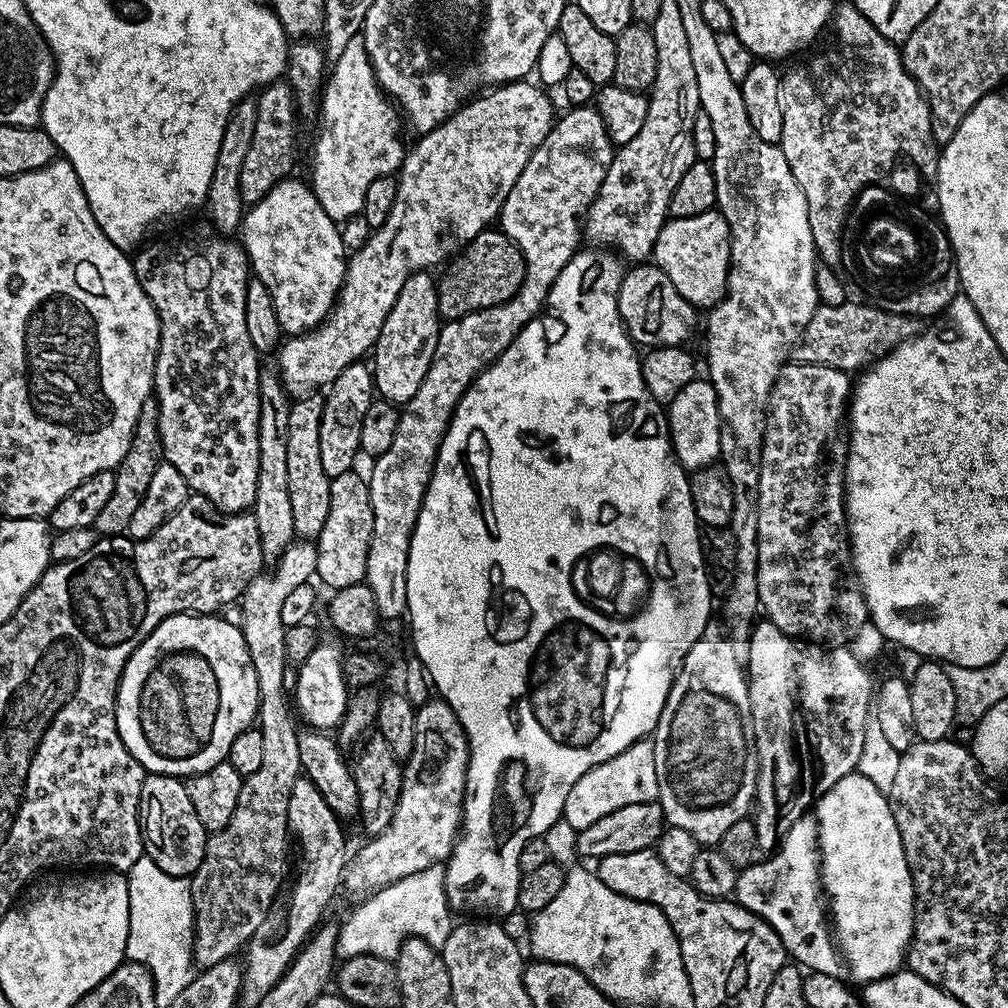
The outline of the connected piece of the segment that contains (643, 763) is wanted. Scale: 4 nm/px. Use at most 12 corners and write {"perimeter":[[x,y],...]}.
{"perimeter":[[645,738],[594,766],[566,794],[577,830],[658,797]]}

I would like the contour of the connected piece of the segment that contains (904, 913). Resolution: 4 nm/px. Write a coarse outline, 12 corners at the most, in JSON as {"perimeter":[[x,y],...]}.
{"perimeter":[[850,773],[736,877],[809,973],[901,971],[918,893]]}

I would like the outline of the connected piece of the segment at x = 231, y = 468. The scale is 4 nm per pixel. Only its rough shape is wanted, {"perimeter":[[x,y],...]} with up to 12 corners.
{"perimeter":[[248,255],[134,256],[160,319],[159,451],[213,509],[258,490]]}

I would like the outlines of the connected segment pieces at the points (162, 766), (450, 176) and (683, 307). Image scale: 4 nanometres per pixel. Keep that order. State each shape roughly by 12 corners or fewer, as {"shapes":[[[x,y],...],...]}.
{"shapes":[[[166,618],[136,647],[116,725],[145,773],[225,763],[260,711],[244,635]],[[535,83],[407,149],[328,317],[279,345],[289,397],[375,349],[406,278],[499,217],[554,123]],[[654,262],[625,271],[616,302],[633,344],[683,345],[698,310]]]}

